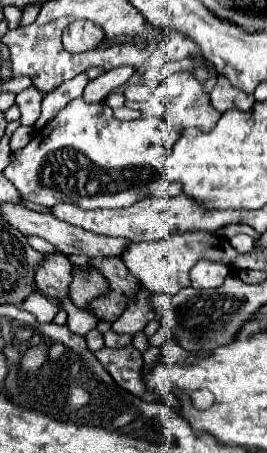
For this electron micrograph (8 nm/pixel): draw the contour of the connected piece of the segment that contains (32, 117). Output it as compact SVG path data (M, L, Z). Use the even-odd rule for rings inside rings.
M30 86L30 88L22 90L20 94L16 94L16 104L18 104L20 112L22 112L20 124L32 126L38 120L42 98L44 98L44 94L36 86Z

